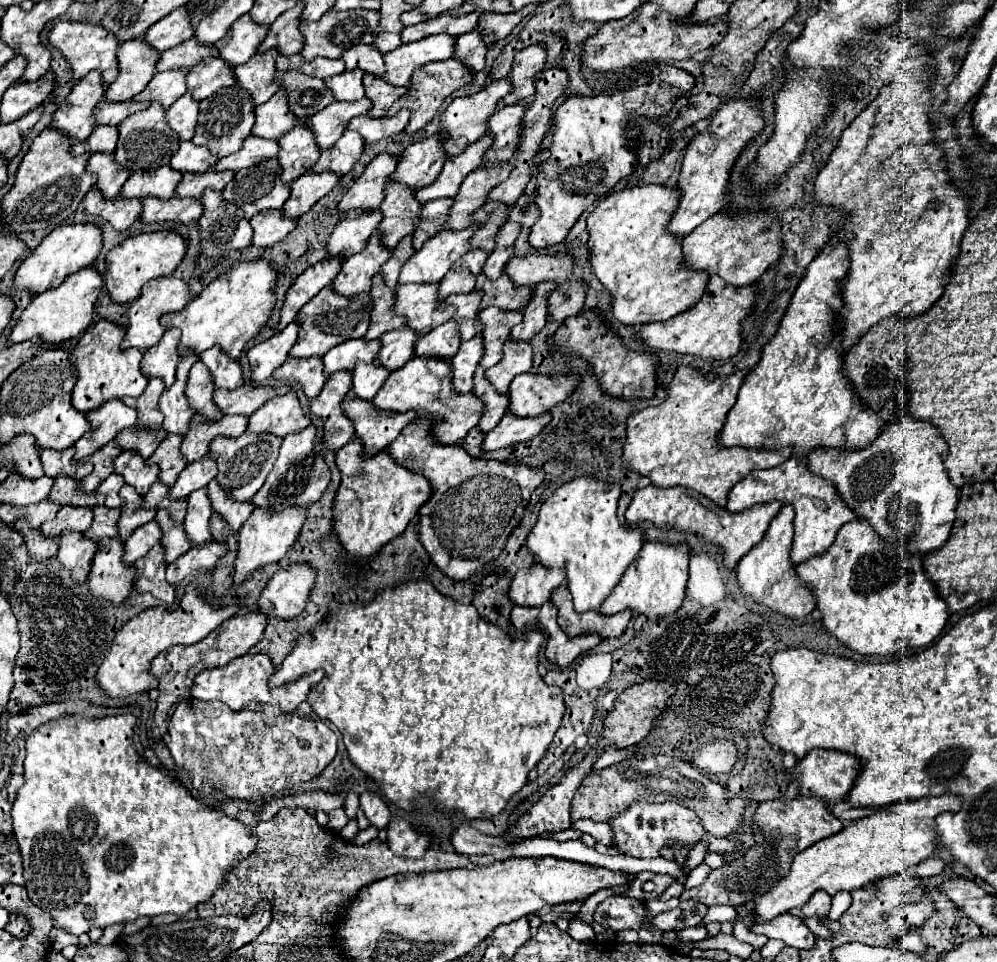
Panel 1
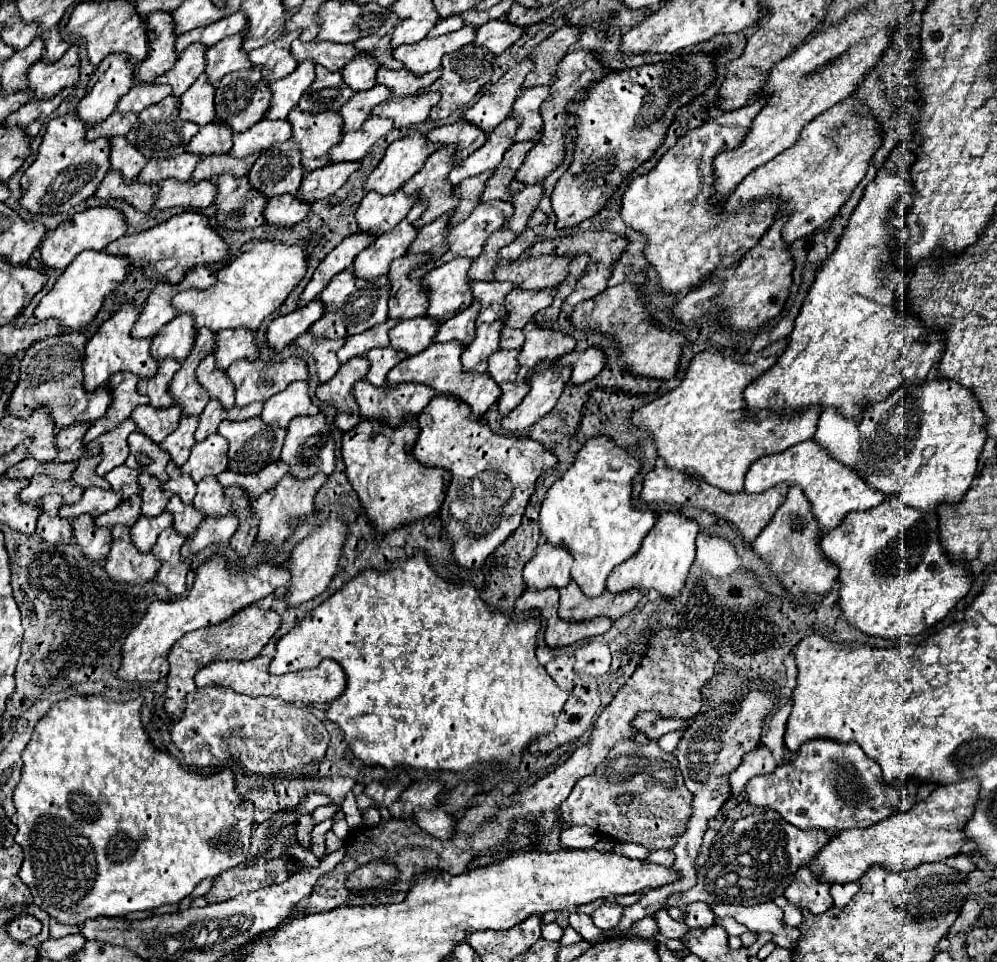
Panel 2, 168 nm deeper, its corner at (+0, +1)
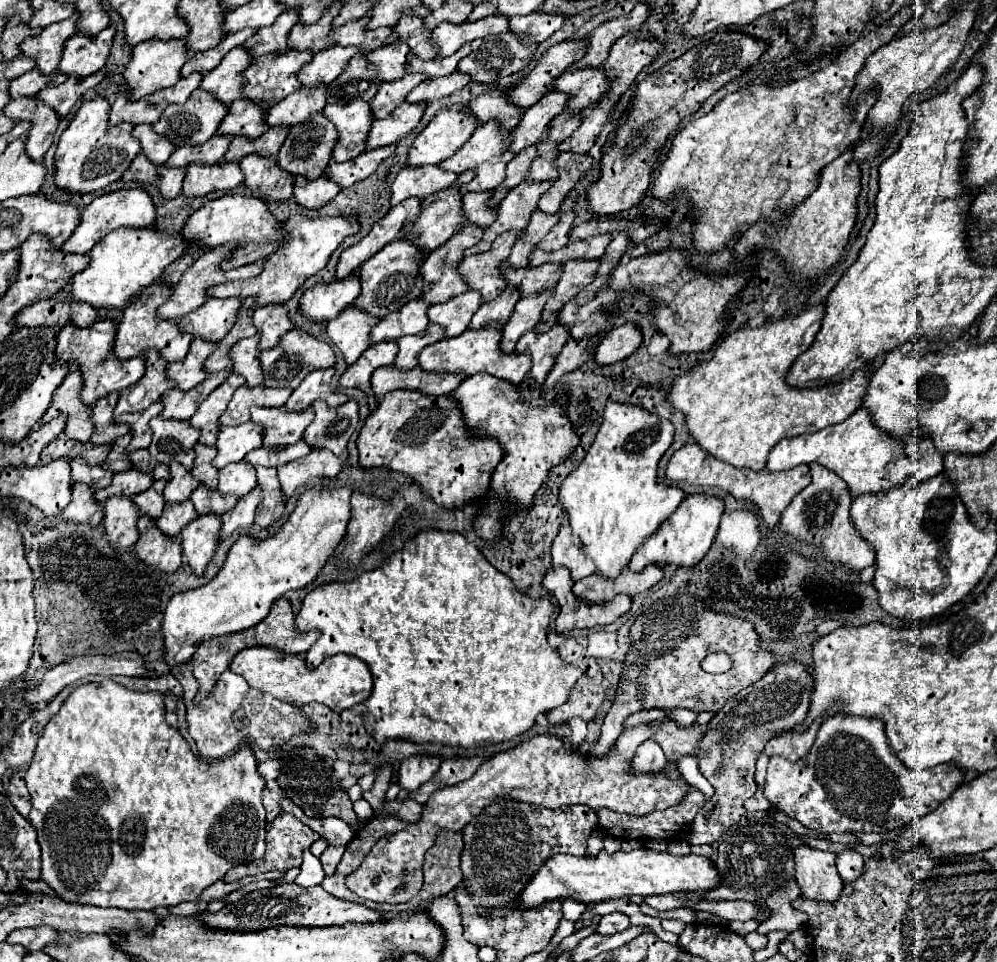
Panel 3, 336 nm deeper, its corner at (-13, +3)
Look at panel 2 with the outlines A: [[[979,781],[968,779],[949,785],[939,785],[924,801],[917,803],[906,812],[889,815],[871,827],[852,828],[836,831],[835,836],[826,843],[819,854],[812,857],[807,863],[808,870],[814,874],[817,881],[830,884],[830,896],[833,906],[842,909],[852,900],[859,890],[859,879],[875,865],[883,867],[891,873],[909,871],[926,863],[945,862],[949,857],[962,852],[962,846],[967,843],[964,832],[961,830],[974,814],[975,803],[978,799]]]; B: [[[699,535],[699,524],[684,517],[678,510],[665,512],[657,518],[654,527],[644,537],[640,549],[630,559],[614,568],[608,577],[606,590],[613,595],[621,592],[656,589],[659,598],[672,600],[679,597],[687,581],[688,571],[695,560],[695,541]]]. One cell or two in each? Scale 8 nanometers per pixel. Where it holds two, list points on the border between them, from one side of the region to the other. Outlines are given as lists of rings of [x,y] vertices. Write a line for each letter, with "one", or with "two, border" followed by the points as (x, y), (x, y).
A: two, border (858, 882), (832, 882), (830, 884)
B: one

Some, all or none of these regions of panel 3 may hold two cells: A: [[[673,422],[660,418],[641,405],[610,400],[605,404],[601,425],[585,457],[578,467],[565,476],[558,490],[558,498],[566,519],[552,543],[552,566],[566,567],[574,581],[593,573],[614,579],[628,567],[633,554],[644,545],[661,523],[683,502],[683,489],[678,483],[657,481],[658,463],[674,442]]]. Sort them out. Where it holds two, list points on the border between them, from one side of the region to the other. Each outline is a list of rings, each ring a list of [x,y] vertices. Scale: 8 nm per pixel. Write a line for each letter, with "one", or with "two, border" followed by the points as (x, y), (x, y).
A: two, border (566, 518), (573, 537), (579, 543), (584, 553), (593, 561), (597, 571)

